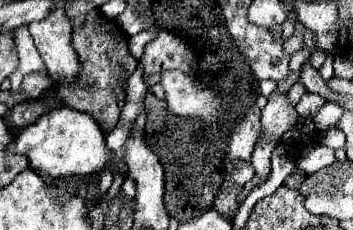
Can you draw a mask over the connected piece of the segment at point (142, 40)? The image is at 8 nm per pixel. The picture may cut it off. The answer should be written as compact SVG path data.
M142 30L140 34L130 36L130 40L128 40L130 54L132 54L136 60L140 60L140 58L142 58L142 52L144 52L144 46L146 46L148 40L152 40L152 38L154 38L154 32L152 32L152 30Z

